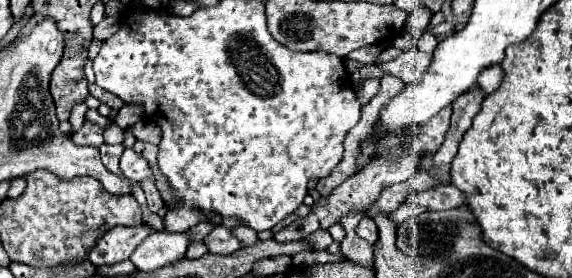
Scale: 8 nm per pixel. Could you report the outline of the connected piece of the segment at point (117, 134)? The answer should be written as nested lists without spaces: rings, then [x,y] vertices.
[[[111,122],[105,128],[105,142],[107,144],[123,144],[123,130],[115,122]]]

